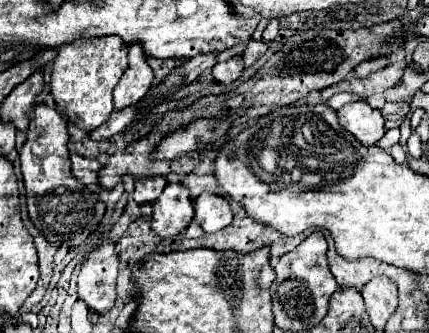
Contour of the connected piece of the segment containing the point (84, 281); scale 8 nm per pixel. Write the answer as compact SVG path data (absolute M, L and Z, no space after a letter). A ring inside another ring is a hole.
M106 239L82 263L78 275L78 297L96 313L106 313L116 301L118 255L114 241Z

